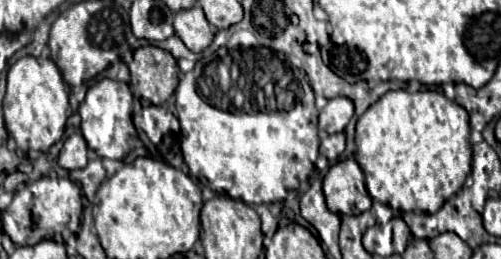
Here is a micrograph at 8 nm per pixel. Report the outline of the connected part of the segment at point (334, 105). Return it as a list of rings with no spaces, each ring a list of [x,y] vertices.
[[[333,97],[319,113],[319,129],[327,133],[341,133],[353,117],[353,103],[347,97]]]

